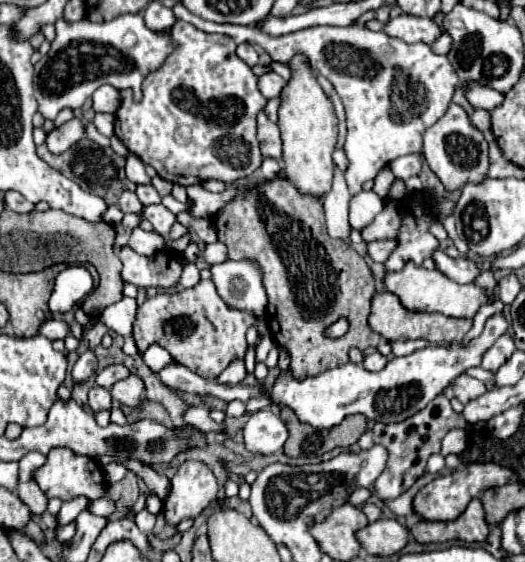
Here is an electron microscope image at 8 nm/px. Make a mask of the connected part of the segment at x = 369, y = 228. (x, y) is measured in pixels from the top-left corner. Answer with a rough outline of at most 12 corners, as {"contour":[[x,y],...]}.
{"contour":[[389,202],[361,230],[365,242],[397,236],[401,214]]}

